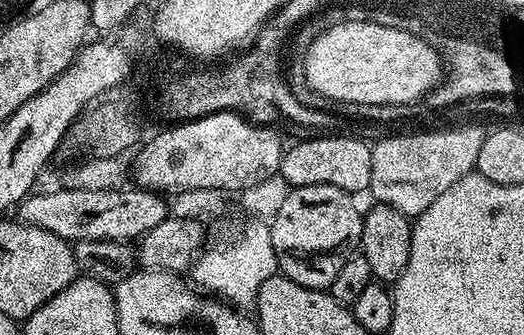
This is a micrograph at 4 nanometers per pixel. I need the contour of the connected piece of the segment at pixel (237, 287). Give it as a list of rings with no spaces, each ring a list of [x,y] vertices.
[[[248,219],[245,225],[230,225],[220,230],[216,235],[216,242],[210,245],[190,266],[191,284],[205,294],[223,299],[229,306],[255,306],[262,283],[278,273],[269,226],[263,220]]]

